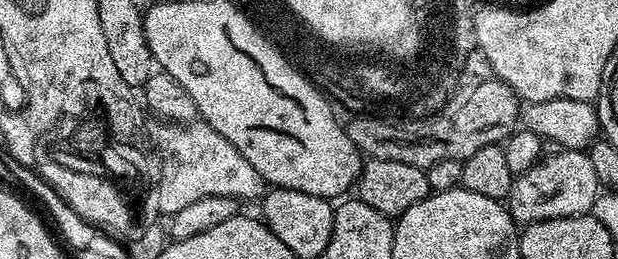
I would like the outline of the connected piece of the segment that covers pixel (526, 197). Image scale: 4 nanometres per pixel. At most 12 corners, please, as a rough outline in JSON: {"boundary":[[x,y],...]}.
{"boundary":[[584,150],[546,153],[513,179],[518,224],[592,211],[602,184]]}

